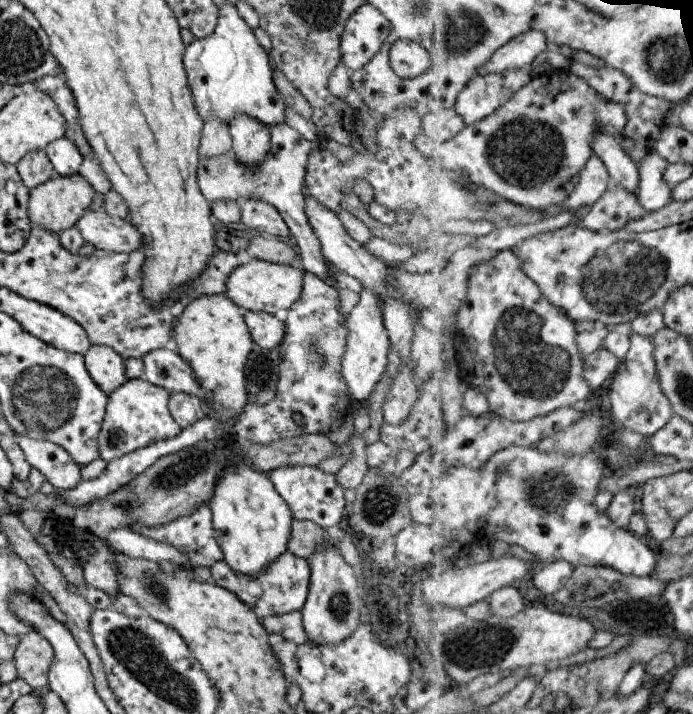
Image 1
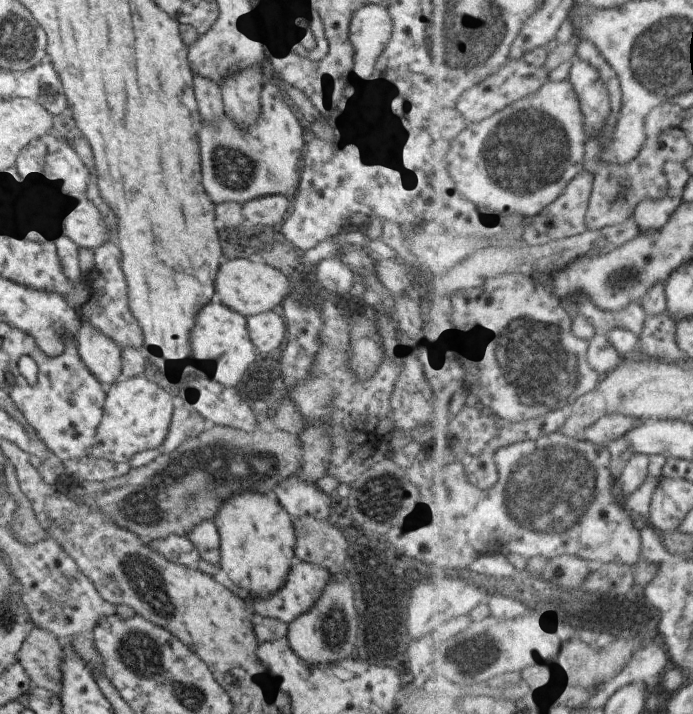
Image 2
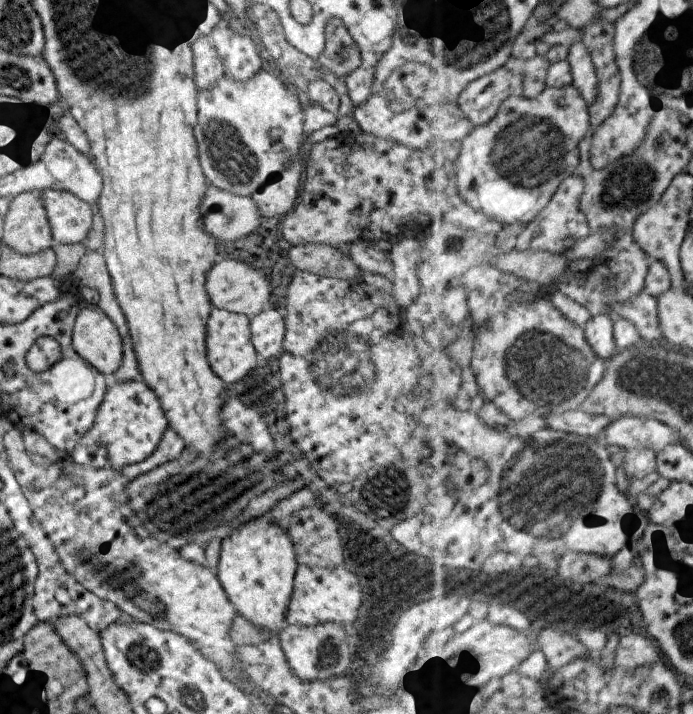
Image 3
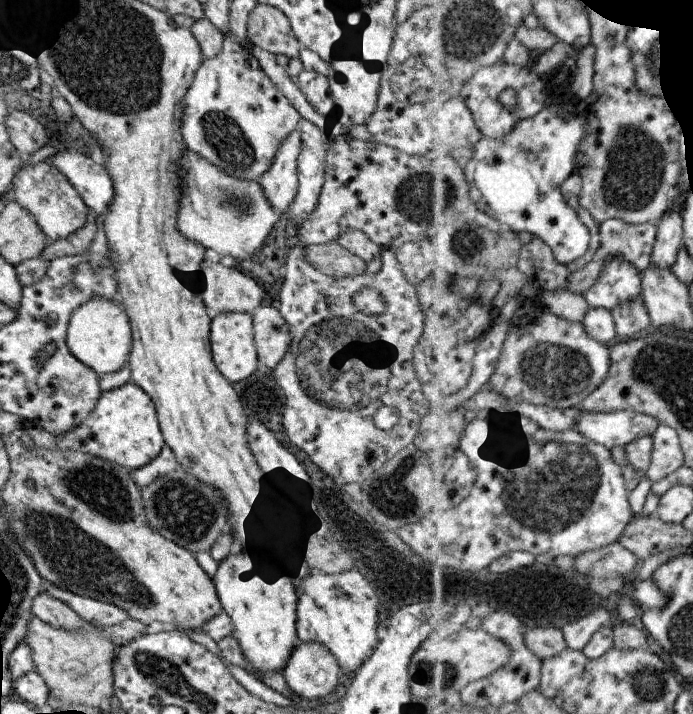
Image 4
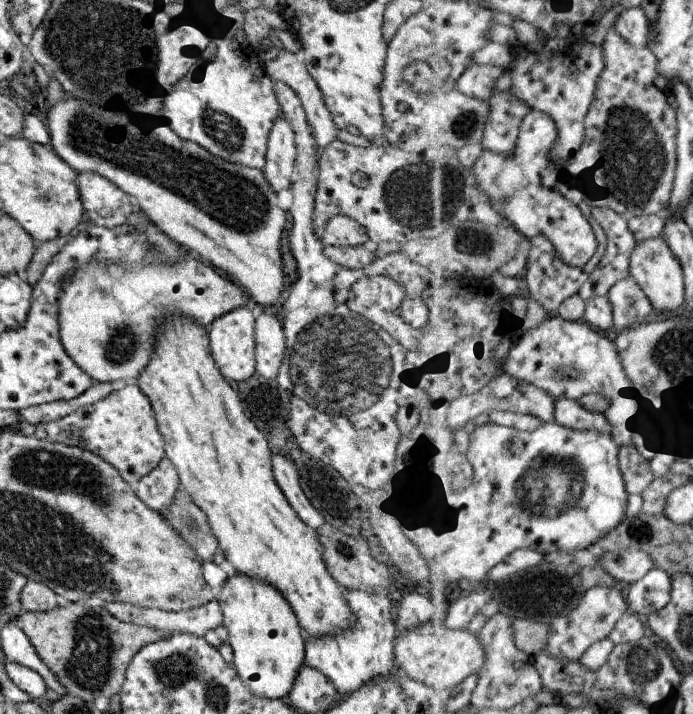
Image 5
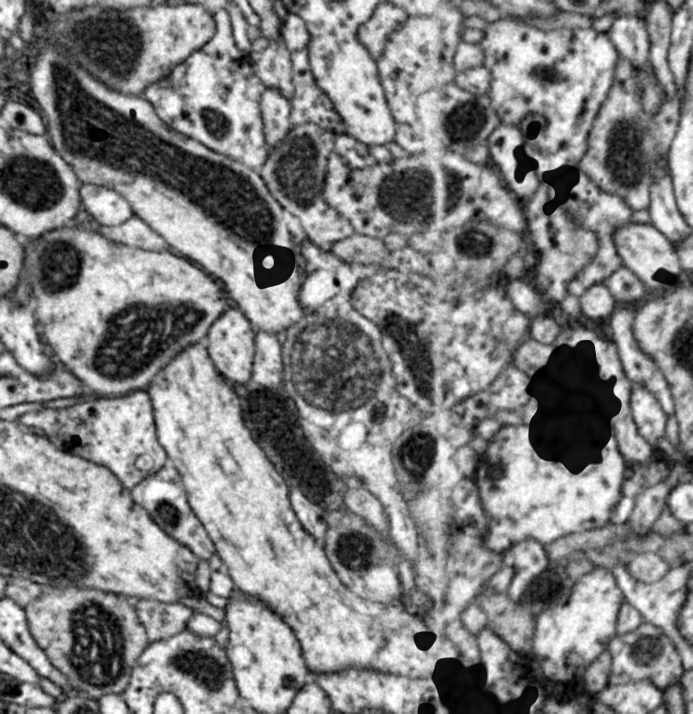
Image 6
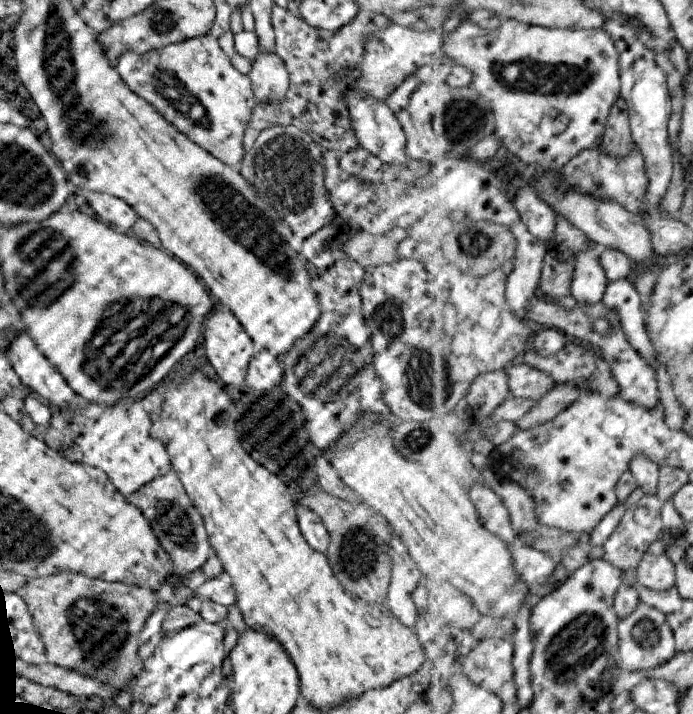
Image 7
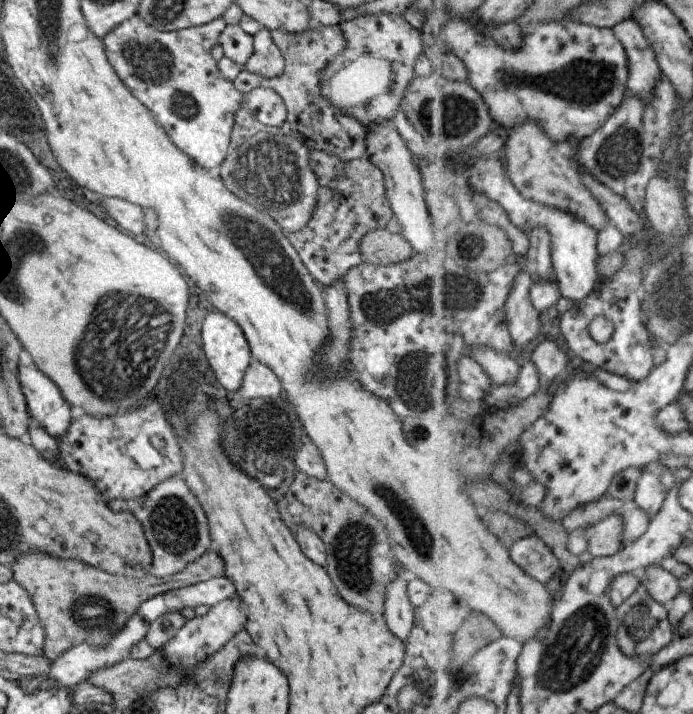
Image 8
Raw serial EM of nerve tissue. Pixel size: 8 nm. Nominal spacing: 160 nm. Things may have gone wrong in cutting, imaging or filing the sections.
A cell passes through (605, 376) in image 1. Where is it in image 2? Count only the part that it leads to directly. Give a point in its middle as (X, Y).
(604, 356)

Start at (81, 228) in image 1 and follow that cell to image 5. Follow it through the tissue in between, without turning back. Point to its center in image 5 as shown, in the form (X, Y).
(37, 189)

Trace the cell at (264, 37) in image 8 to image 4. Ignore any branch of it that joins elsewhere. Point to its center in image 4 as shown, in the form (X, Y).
(280, 184)

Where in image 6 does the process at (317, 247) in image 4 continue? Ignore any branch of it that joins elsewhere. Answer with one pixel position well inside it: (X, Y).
(358, 249)

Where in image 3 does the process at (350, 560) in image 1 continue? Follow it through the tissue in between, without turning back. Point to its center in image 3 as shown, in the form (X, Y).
(315, 541)

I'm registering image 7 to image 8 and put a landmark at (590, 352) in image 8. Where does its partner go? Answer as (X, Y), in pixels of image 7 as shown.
(590, 352)

